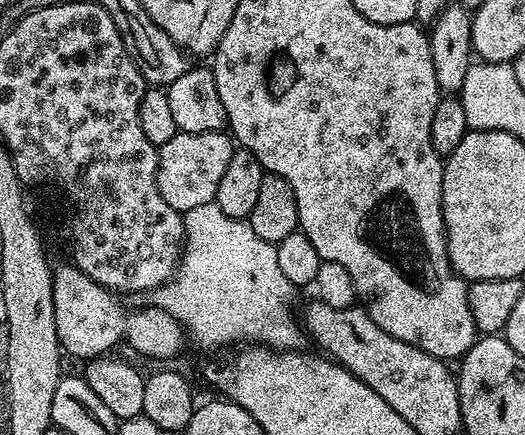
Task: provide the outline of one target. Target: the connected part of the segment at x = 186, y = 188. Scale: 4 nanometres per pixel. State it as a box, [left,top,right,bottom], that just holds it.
[156,132,233,212]

